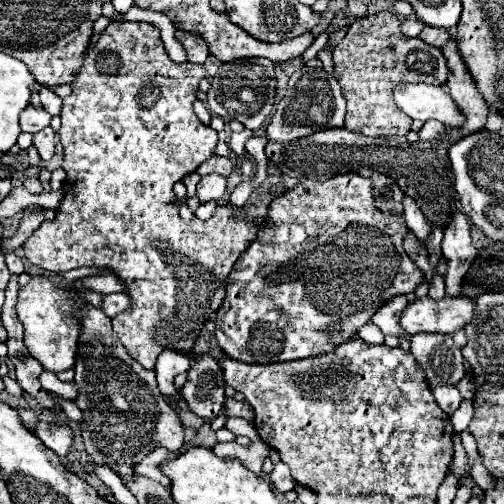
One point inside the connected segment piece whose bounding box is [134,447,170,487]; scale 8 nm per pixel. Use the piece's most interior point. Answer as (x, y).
(149, 466)

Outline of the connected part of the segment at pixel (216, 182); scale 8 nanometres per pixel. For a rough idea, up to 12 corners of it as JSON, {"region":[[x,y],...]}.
{"region":[[204,175],[196,197],[206,201],[222,199],[226,177]]}

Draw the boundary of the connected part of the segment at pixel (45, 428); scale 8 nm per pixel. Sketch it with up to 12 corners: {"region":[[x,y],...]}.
{"region":[[64,425],[30,427],[58,457],[70,453],[72,433]]}

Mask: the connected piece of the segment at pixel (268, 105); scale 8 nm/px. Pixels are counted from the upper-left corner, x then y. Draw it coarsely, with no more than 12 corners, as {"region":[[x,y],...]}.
{"region":[[220,65],[210,113],[260,129],[274,105],[276,65]]}

